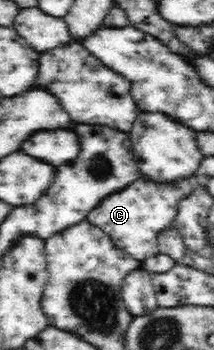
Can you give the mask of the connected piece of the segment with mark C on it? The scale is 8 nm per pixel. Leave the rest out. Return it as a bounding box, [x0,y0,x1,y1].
[86,176,197,262]

